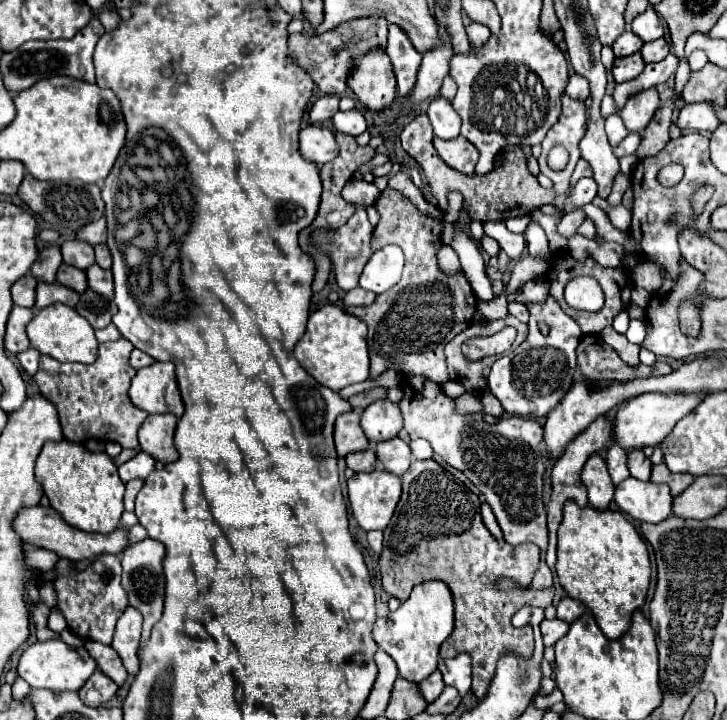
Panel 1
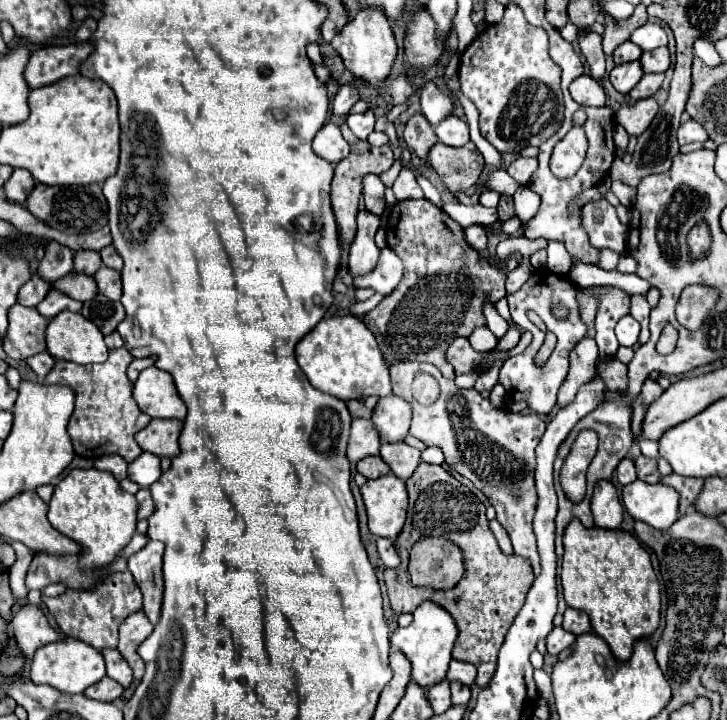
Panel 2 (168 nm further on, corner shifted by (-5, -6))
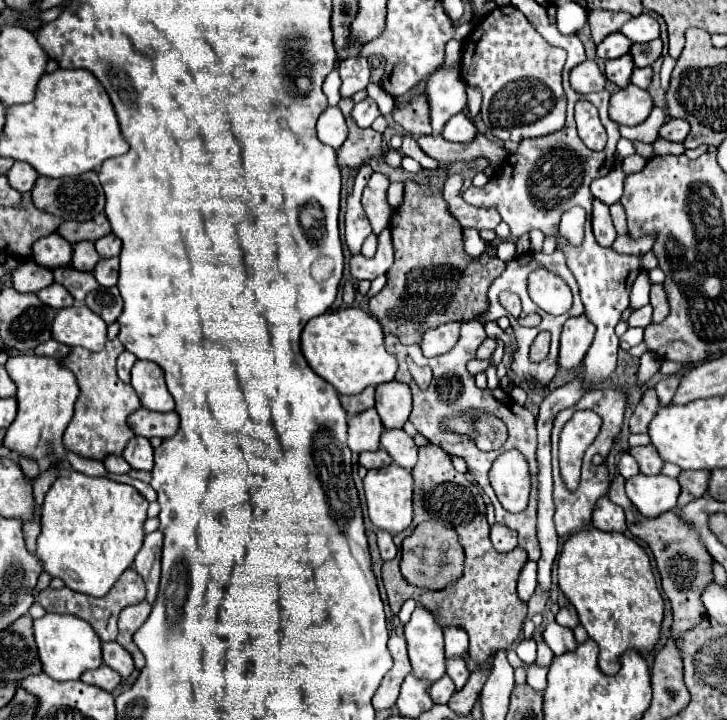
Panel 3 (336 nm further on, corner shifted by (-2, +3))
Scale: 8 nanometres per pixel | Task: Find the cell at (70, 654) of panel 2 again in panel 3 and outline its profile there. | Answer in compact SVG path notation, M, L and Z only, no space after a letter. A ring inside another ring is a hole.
M45 613L43 617L35 619L35 641L39 647L39 657L43 663L43 673L51 675L57 681L75 681L87 669L97 669L101 659L101 639L93 631L93 627L75 617L75 615L61 615L61 613Z

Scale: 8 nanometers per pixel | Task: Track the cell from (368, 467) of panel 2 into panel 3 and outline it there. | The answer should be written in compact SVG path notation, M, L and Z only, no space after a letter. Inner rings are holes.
M379 449L379 451L373 451L373 453L361 453L359 455L359 463L365 469L381 469L381 467L391 465L391 457L389 457L387 451Z

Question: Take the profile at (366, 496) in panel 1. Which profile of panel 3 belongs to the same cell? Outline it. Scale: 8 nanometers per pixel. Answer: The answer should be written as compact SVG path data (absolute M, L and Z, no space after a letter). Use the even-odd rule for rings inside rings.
M389 465L383 469L371 469L363 479L365 495L367 495L367 509L369 519L375 527L397 535L405 531L413 521L413 477L407 469L399 465Z

